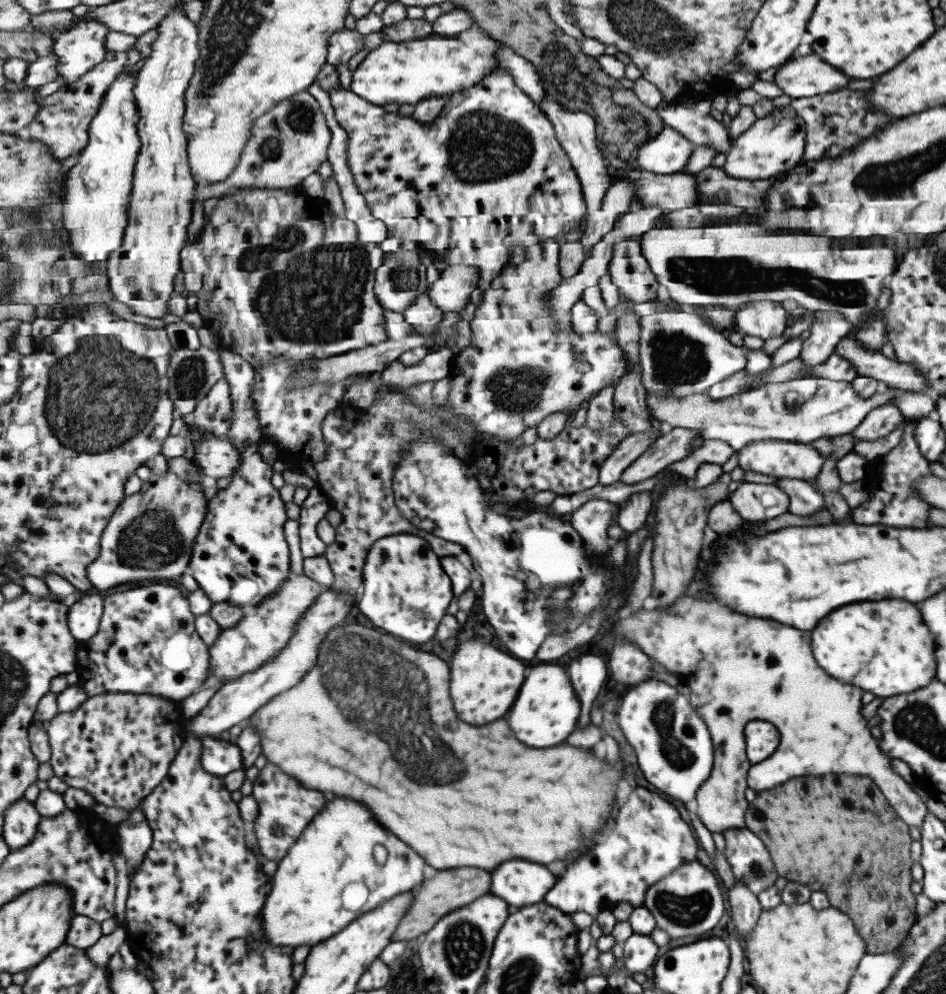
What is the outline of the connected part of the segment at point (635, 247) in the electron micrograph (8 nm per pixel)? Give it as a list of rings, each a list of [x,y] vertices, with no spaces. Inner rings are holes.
[[[624,240],[614,246],[614,255],[609,262],[612,281],[620,288],[621,295],[634,303],[653,302],[663,296],[657,275],[651,270],[649,261],[643,256],[641,241]]]

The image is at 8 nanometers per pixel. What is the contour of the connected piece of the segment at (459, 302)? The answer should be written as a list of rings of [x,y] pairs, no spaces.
[[[448,265],[428,290],[435,306],[443,312],[460,312],[471,304],[471,294],[479,288],[480,268]]]

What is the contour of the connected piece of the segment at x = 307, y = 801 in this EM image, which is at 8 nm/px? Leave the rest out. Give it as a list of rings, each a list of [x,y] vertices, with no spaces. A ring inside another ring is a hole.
[[[267,764],[261,770],[254,781],[254,794],[259,813],[255,819],[255,837],[257,838],[257,850],[263,856],[264,861],[274,860],[279,862],[289,849],[299,840],[307,825],[320,812],[325,810],[331,796],[323,791],[307,788],[297,778],[291,778],[276,764]],[[280,826],[283,834],[275,835],[275,828]]]

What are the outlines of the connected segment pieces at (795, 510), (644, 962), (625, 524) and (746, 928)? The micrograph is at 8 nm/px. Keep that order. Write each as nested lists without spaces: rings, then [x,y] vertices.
[[[776,477],[774,484],[787,495],[790,514],[807,517],[825,510],[823,497],[807,481]]]
[[[633,933],[624,945],[623,965],[632,974],[634,972],[652,972],[653,966],[658,962],[659,945],[651,935]]]
[[[633,493],[630,498],[629,502],[623,502],[618,517],[618,526],[627,534],[645,527],[653,506],[656,506],[649,493]]]
[[[735,880],[735,884],[728,889],[729,906],[731,910],[733,931],[738,938],[746,938],[753,930],[756,920],[762,910],[758,903],[757,897],[744,884],[739,884]]]

